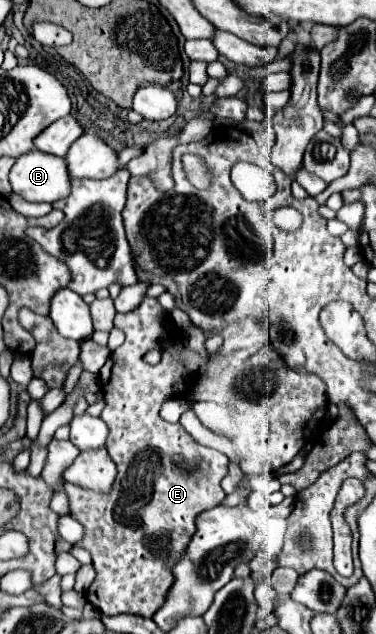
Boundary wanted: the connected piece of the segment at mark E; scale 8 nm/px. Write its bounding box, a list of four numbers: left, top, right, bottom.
[65,296,227,618]

